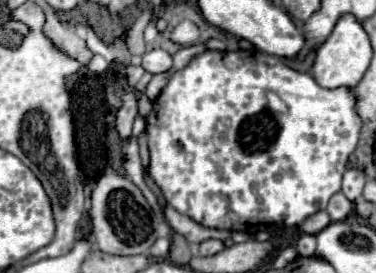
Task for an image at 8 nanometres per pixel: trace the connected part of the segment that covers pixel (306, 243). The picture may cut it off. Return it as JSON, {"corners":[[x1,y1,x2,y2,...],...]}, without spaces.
{"corners":[[302,233,300,239,298,239,298,243,296,243,296,247,298,247,298,253,300,255,312,257,314,255,314,249,316,249,316,237,314,235,308,235,308,233]]}

